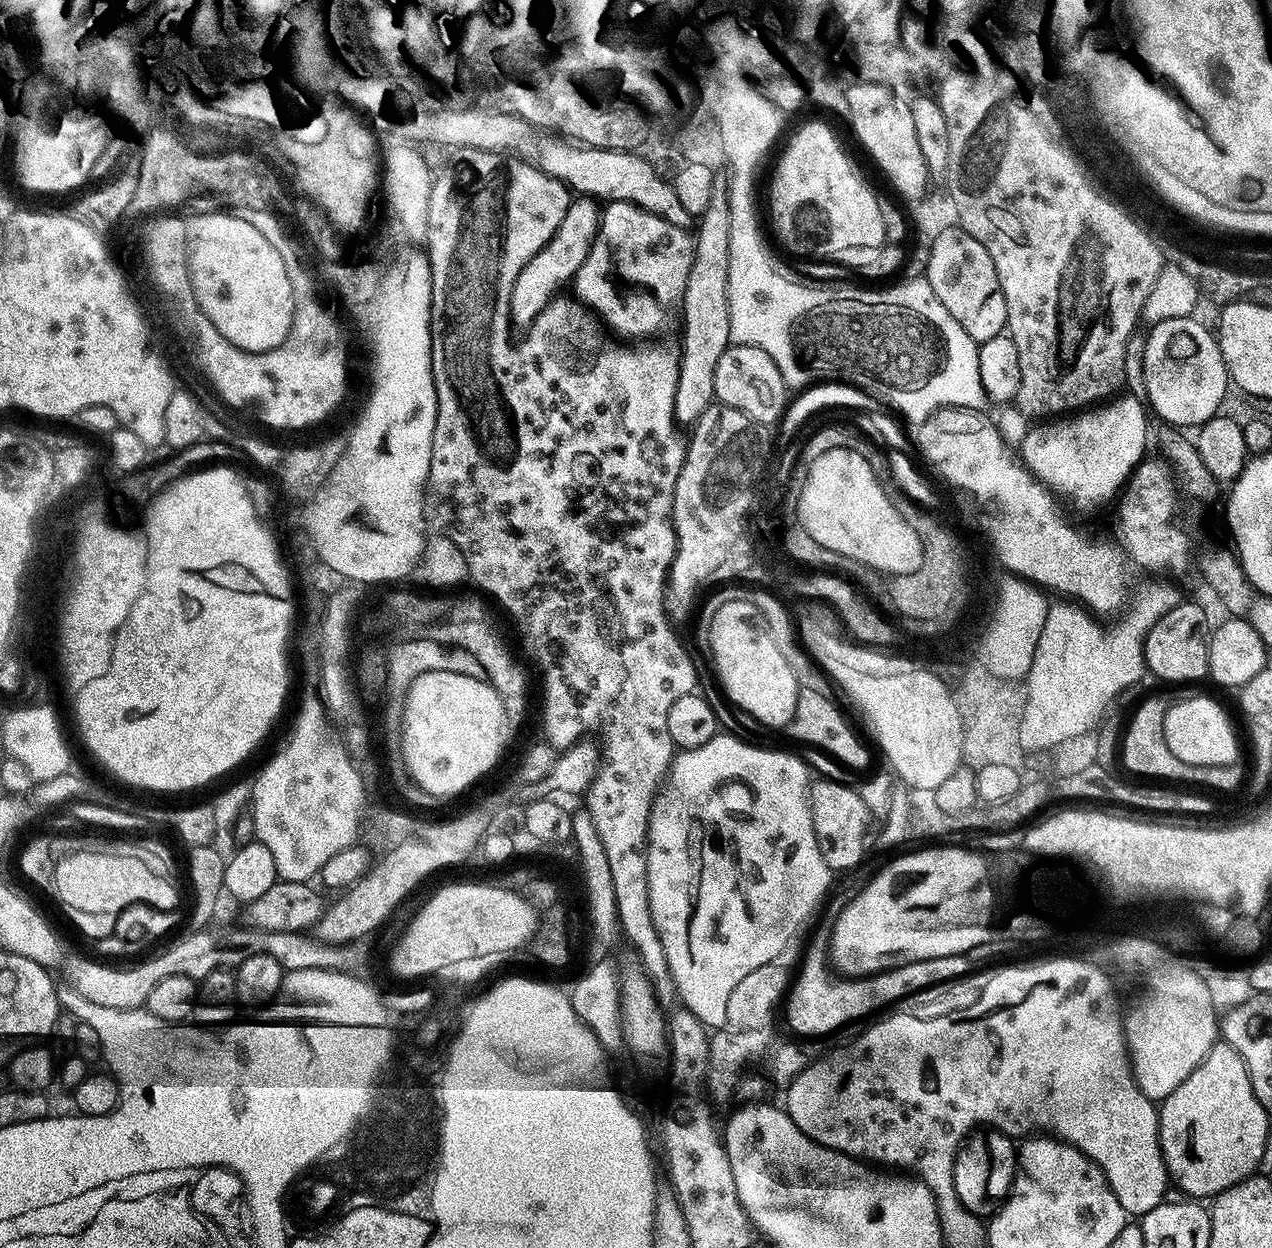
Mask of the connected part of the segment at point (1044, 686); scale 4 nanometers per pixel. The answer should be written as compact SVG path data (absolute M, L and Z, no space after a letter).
M1142 582L1137 588L1133 589L1130 596L1130 605L1127 610L1119 617L1120 621L1103 627L1103 624L1099 619L1096 619L1088 610L1075 601L1069 601L1064 598L1060 598L1051 601L1048 605L1046 622L1043 623L1042 633L1038 638L1038 645L1034 650L1034 658L1030 666L1025 669L1024 676L1026 676L1026 682L1023 681L1022 687L1024 690L1024 700L1022 714L1019 716L1019 722L1014 730L1014 738L1016 736L1021 751L1036 751L1036 750L1051 750L1058 742L1068 740L1074 737L1080 737L1085 734L1091 733L1096 727L1094 727L1102 718L1106 708L1111 704L1112 700L1120 693L1122 693L1128 686L1138 681L1143 675L1145 676L1147 668L1145 666L1145 638L1149 634L1150 629L1154 624L1160 620L1163 614L1166 614L1181 603L1182 596L1176 592L1175 588L1164 584L1162 582Z

